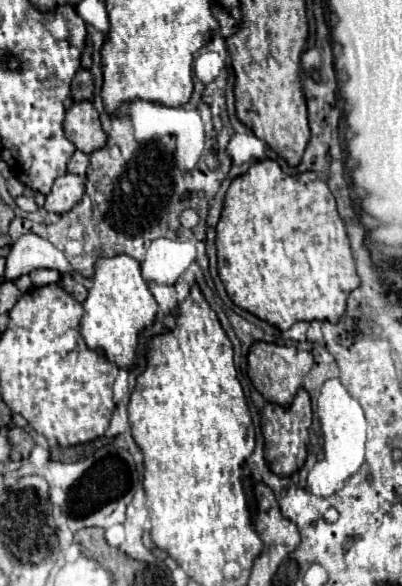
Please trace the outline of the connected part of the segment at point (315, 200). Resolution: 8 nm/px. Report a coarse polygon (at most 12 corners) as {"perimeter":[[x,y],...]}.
{"perimeter":[[268,158],[216,226],[230,300],[278,330],[336,324],[358,286],[316,172]]}

